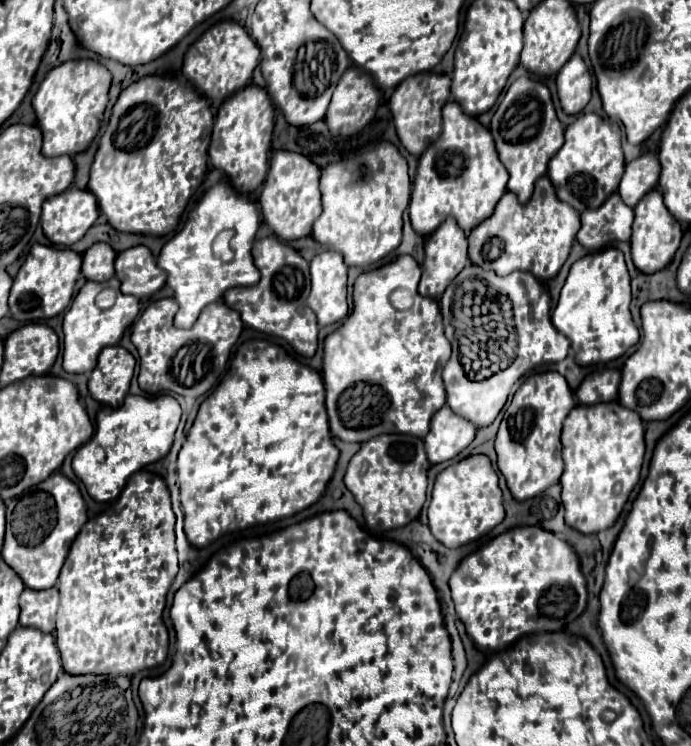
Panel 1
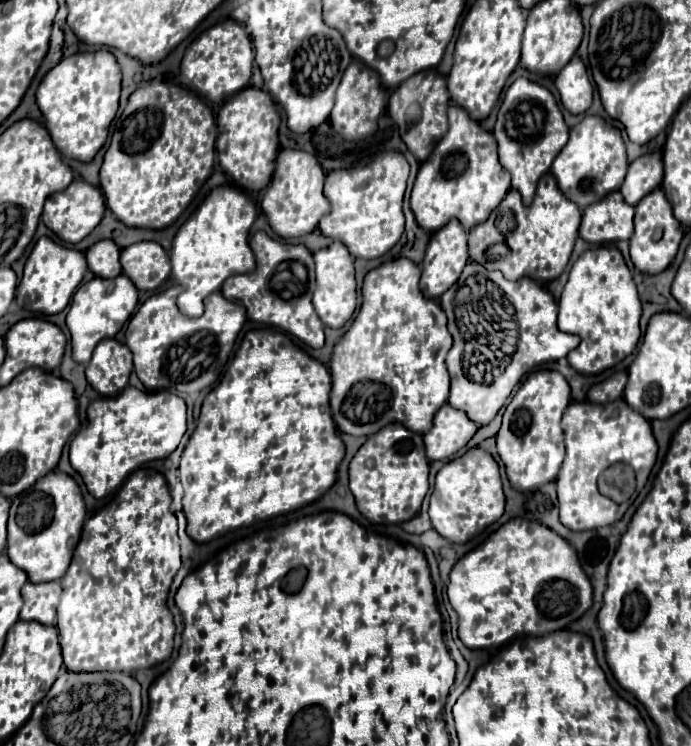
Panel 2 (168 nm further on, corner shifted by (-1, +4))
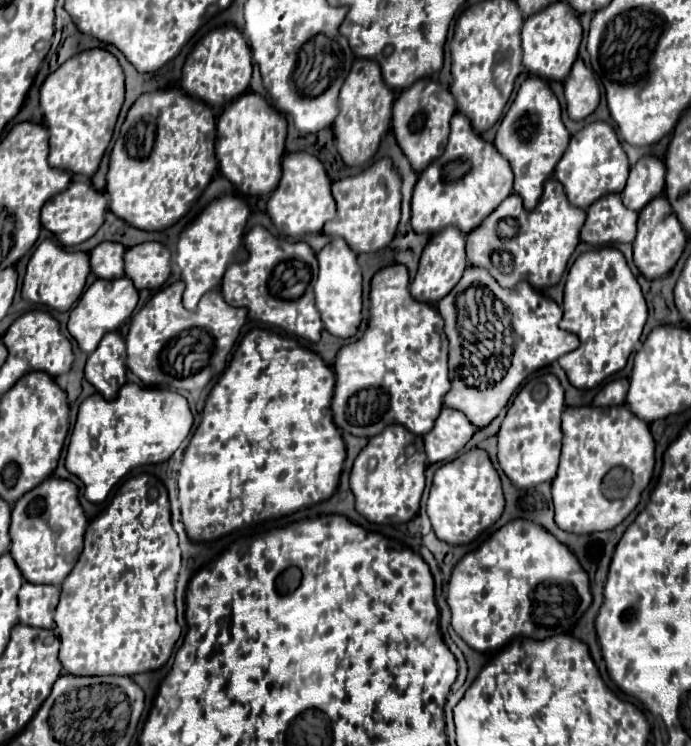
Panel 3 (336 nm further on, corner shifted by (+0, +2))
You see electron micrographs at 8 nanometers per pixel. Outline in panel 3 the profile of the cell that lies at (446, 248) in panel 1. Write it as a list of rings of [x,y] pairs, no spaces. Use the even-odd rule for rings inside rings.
[[[447,227],[439,231],[437,235],[431,237],[427,247],[423,249],[421,261],[419,261],[419,271],[411,283],[411,293],[417,301],[431,303],[435,305],[441,297],[445,297],[461,279],[463,271],[467,267],[465,259],[465,235],[457,227]]]

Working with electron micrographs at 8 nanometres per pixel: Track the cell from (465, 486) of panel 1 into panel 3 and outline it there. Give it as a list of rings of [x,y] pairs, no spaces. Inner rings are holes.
[[[471,449],[435,471],[431,493],[427,499],[427,515],[431,519],[435,535],[441,541],[451,545],[465,545],[501,517],[503,505],[505,499],[501,491],[501,479],[487,451]]]

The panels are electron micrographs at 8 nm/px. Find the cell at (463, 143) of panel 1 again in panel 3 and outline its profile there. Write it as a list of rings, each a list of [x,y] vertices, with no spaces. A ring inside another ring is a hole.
[[[455,113],[443,155],[439,155],[417,179],[411,201],[411,225],[415,233],[437,233],[449,225],[469,233],[511,193],[513,171],[509,161],[497,153],[493,143],[483,141],[481,135],[473,131],[463,113]]]

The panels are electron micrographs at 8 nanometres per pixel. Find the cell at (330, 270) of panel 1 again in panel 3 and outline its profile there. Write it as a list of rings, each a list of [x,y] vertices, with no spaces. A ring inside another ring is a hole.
[[[335,237],[331,243],[327,243],[319,253],[319,279],[317,279],[317,311],[321,313],[321,321],[325,329],[335,337],[351,337],[357,331],[357,325],[361,323],[361,269],[357,265],[357,255],[349,249],[345,239]]]

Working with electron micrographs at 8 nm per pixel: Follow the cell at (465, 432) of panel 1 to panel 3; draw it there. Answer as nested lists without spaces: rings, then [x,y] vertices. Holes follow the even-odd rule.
[[[443,407],[441,415],[435,421],[435,427],[423,435],[427,461],[439,463],[451,459],[467,445],[473,433],[475,433],[475,425],[461,411]]]

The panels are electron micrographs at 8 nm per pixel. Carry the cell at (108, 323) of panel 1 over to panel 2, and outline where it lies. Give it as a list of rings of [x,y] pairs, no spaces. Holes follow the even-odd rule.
[[[118,275],[116,279],[102,279],[94,277],[92,281],[84,283],[72,297],[72,305],[66,317],[66,325],[70,329],[72,339],[72,357],[78,363],[88,363],[92,357],[94,347],[100,339],[114,337],[122,325],[130,319],[138,303],[138,291],[134,283],[126,275]]]

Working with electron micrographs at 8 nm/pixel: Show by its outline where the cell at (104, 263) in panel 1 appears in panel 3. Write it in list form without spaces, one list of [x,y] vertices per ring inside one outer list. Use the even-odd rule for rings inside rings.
[[[103,241],[99,243],[91,255],[91,271],[101,279],[119,279],[123,275],[123,253],[125,247],[121,243]]]

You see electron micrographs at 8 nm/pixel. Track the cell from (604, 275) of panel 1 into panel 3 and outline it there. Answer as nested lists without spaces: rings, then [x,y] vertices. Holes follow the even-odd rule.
[[[613,247],[581,253],[567,273],[563,319],[559,323],[561,329],[571,331],[581,339],[581,345],[575,351],[559,359],[571,385],[577,389],[591,389],[609,375],[621,371],[641,337],[645,321],[645,297],[641,297],[641,287],[623,253]]]

